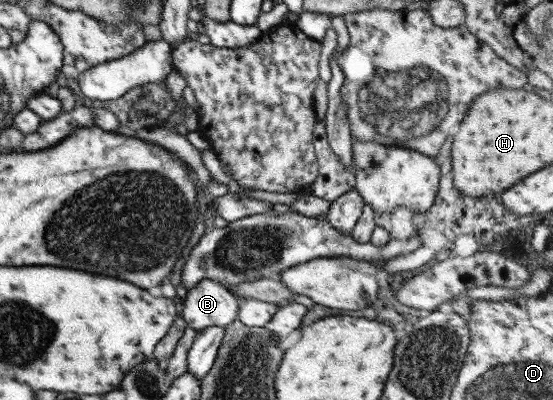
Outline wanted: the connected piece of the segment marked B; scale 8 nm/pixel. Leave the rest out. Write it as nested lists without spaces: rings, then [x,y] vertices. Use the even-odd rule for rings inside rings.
[[[207,279],[200,280],[195,283],[195,286],[189,288],[185,299],[181,300],[180,304],[182,306],[181,318],[195,332],[207,326],[227,326],[236,319],[238,311],[238,299],[227,290],[226,286]]]

